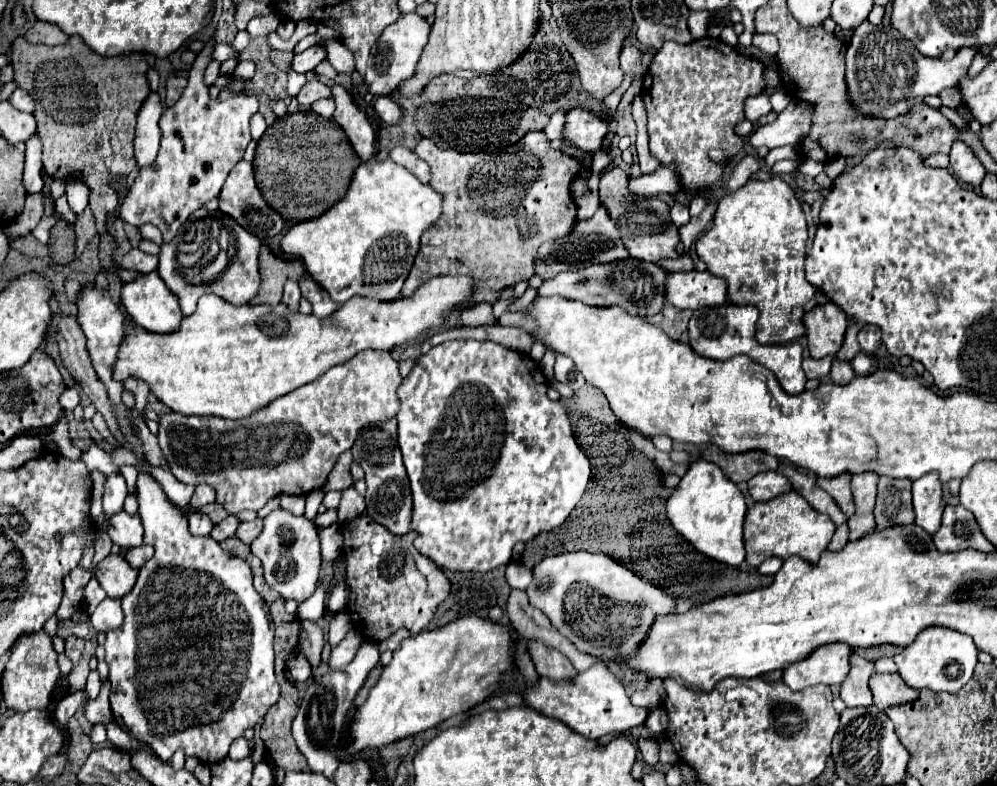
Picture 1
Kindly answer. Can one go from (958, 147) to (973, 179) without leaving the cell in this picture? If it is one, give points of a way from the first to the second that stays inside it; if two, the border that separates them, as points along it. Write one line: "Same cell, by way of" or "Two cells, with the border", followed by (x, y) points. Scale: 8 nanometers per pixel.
Same cell, by way of (966, 173)

